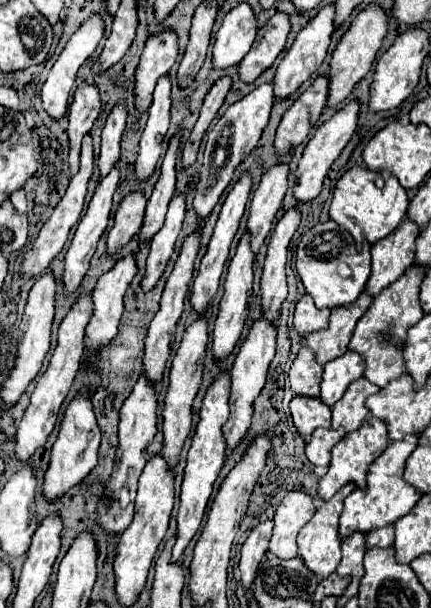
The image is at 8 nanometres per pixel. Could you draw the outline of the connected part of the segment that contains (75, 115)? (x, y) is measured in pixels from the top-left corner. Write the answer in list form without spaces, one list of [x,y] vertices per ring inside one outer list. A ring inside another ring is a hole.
[[[95,86],[77,88],[73,104],[69,106],[69,176],[73,176],[79,168],[79,150],[83,136],[91,130],[93,122],[101,112],[101,98]]]

